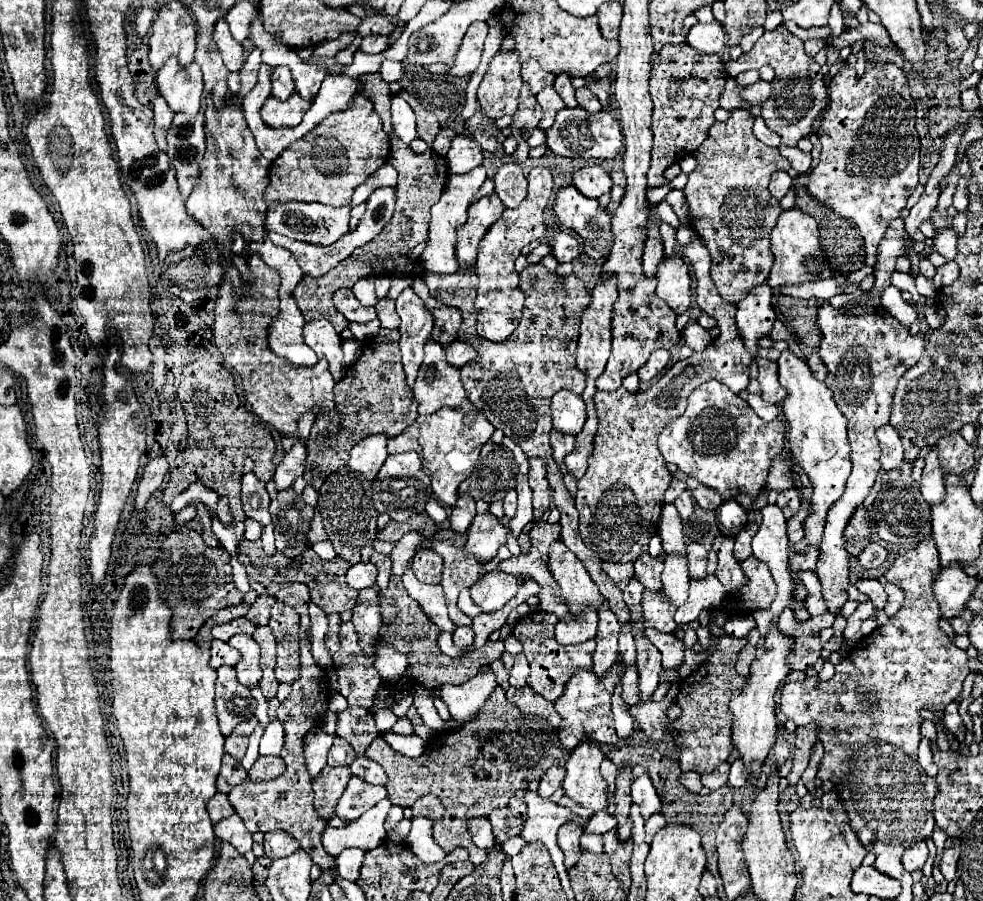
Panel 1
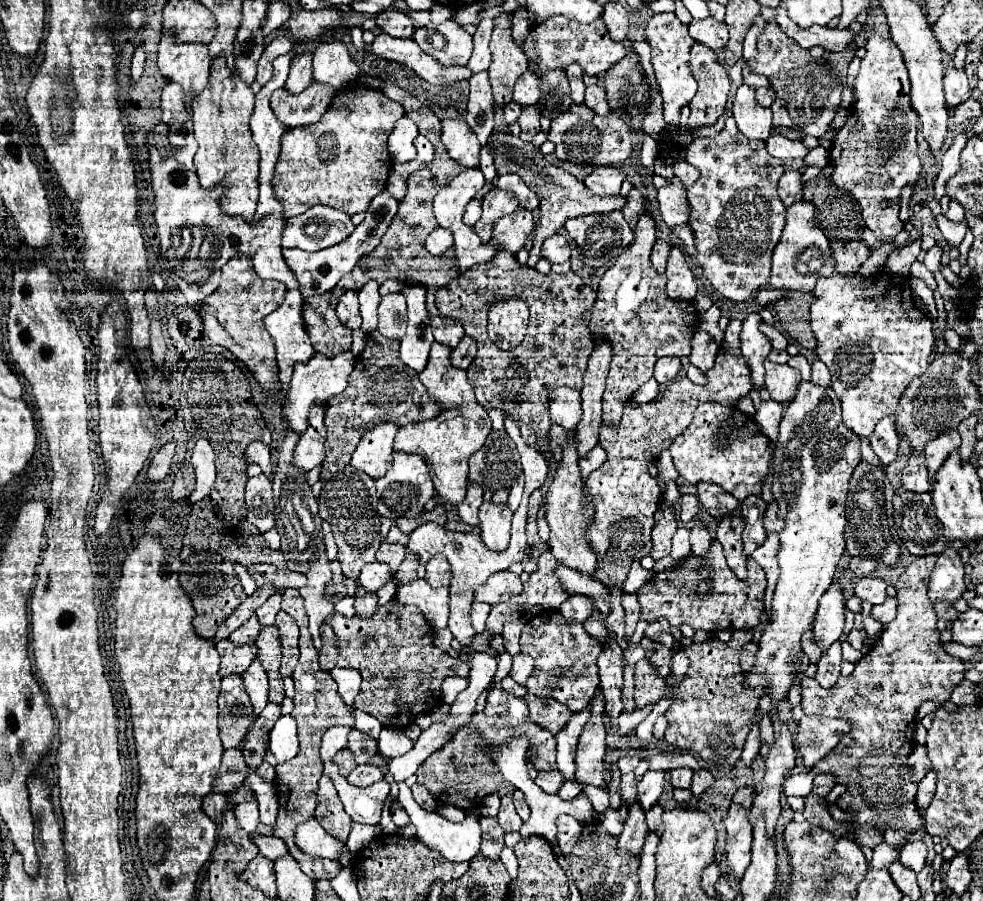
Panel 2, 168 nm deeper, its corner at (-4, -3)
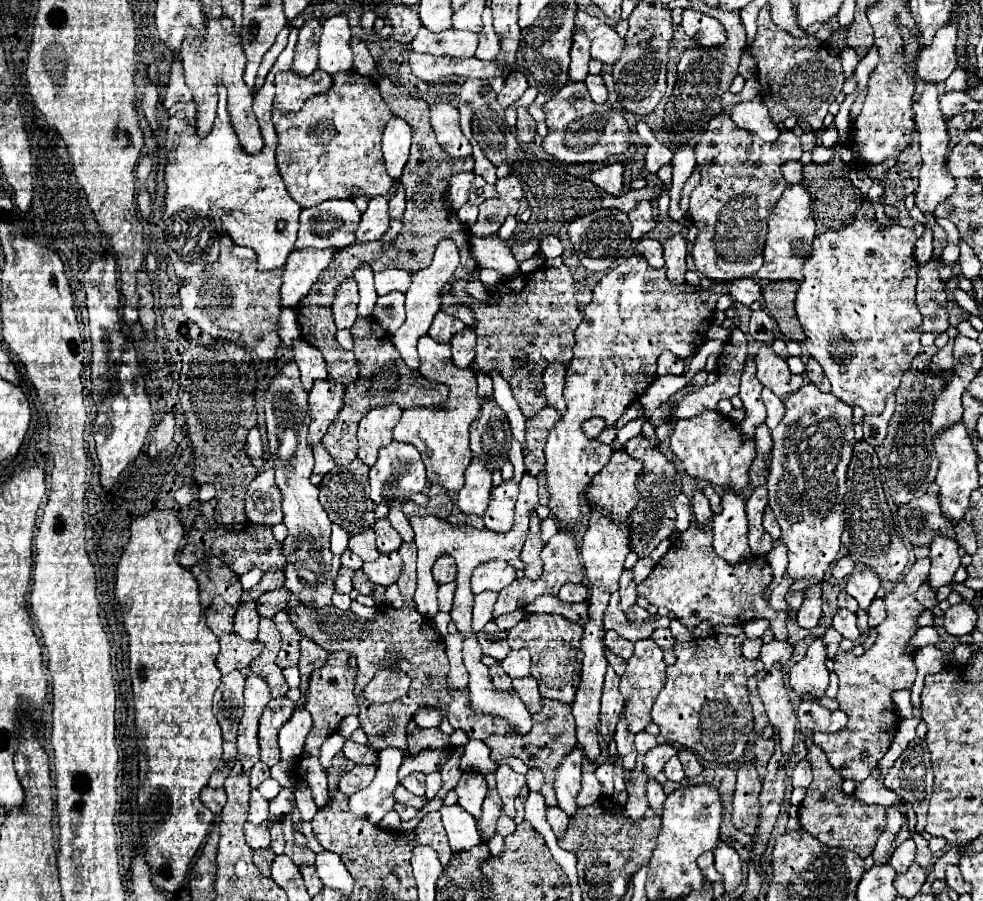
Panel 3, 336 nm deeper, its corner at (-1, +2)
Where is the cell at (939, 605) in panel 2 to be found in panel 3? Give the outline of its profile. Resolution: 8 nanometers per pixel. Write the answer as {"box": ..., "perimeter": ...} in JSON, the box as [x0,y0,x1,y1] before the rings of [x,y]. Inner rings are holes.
{"box":[918,582,940,608],"perimeter":[[[924,582],[920,588],[918,588],[918,598],[920,598],[920,602],[926,606],[926,608],[936,608],[940,602],[936,600],[936,592],[928,586],[928,582]]]}

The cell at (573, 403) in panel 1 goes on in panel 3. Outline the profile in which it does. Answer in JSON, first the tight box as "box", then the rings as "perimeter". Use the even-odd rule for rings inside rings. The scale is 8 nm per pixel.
{"box":[544,364,566,414],"perimeter":[[[552,364],[544,370],[544,396],[550,406],[554,406],[560,414],[566,410],[564,402],[564,382],[566,382],[566,366],[562,364]]]}

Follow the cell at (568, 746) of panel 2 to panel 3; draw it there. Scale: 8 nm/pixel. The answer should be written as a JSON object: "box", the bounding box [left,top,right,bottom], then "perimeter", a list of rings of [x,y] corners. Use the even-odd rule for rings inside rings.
{"box":[556,746,584,816],"perimeter":[[[576,746],[572,748],[560,762],[560,766],[556,768],[556,798],[558,798],[558,806],[572,816],[576,812],[576,794],[580,790],[580,764],[584,760],[584,752]]]}

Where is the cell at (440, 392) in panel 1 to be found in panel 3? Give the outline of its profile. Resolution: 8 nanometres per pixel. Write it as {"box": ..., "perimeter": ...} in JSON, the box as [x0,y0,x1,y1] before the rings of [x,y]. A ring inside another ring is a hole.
{"box":[394,336,480,492],"perimeter":[[[422,336],[418,342],[420,354],[420,374],[432,382],[442,382],[450,386],[448,402],[440,408],[408,408],[404,410],[400,422],[394,428],[394,440],[408,442],[422,454],[426,476],[432,484],[446,488],[448,492],[458,492],[464,486],[464,470],[472,462],[470,452],[470,424],[480,412],[480,400],[476,394],[476,376],[470,368],[460,370],[452,364],[450,344],[434,342],[430,336]]]}

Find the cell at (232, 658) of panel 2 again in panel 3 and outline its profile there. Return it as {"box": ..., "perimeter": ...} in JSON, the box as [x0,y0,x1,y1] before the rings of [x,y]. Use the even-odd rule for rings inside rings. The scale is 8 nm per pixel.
{"box":[216,634,262,674],"perimeter":[[[236,634],[220,636],[220,654],[216,658],[216,666],[222,674],[230,674],[234,670],[244,670],[250,662],[262,652],[260,642],[246,642]]]}

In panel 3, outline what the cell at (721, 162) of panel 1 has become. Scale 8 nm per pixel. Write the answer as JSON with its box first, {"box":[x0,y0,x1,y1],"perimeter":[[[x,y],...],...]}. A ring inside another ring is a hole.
{"box":[688,114,802,282],"perimeter":[[[718,114],[708,122],[708,130],[694,146],[702,178],[690,196],[688,208],[692,224],[698,230],[692,244],[692,260],[696,270],[708,280],[732,282],[758,274],[768,214],[772,214],[786,188],[780,166],[790,158],[798,160],[802,156],[800,138],[792,132],[782,132],[780,136],[784,138],[762,142],[752,132],[738,128],[728,114]]]}

